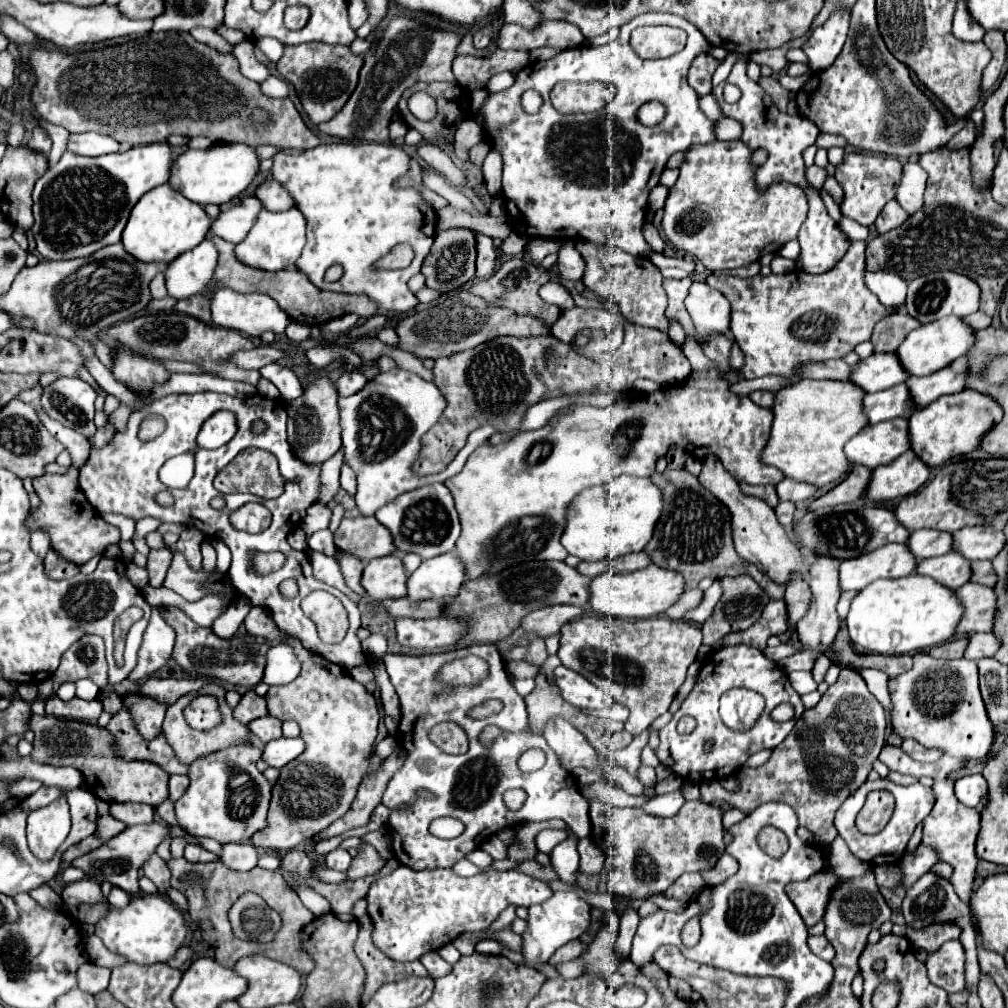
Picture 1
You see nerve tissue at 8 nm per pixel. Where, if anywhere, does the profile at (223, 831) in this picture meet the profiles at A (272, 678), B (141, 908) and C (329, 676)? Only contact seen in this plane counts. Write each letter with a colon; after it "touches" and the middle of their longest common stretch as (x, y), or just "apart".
A: apart
B: apart
C: touches (266, 814)

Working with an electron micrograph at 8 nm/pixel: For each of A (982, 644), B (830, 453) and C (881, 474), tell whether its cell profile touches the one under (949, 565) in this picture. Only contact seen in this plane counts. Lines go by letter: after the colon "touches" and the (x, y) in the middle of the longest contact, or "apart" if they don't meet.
A: apart
B: apart
C: apart

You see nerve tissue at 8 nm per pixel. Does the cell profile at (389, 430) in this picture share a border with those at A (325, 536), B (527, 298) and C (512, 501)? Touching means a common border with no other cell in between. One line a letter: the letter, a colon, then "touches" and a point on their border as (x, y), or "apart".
A: apart
B: apart
C: touches (464, 464)

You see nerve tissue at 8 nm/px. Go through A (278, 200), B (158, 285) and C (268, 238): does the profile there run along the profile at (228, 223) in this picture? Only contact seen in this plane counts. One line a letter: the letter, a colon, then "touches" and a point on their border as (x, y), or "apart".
A: touches (260, 201)
B: apart
C: touches (251, 227)

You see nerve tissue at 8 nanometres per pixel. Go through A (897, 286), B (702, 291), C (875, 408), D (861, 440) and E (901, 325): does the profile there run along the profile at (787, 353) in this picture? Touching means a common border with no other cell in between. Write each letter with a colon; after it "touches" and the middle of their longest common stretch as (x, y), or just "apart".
A: touches (876, 294)
B: touches (727, 300)
C: apart
D: apart
E: touches (881, 319)

